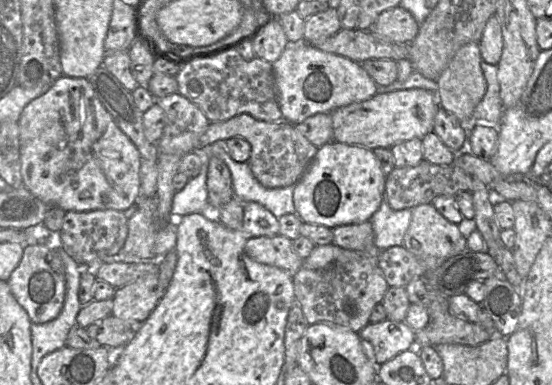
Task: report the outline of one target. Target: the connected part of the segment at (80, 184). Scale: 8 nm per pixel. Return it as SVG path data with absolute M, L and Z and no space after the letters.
M60 76L19 118L23 185L38 199L65 212L126 211L140 197L142 157L114 122L87 78Z

